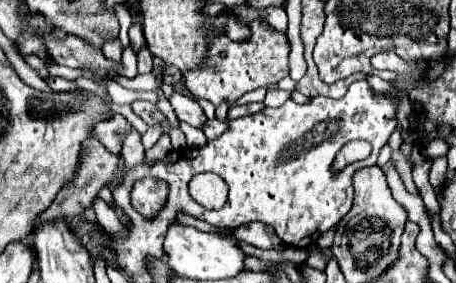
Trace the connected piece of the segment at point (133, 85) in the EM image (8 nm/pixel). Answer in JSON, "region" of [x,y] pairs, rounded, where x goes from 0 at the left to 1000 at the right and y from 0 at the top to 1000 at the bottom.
{"region":[[[336,198],[336,219],[340,219],[340,237],[331,258],[318,265],[305,261],[292,279],[272,272],[276,283],[261,283],[257,293],[274,311],[292,318],[329,322],[344,314],[355,290],[353,265],[362,247],[362,223],[353,216],[349,201],[340,198]]]}

